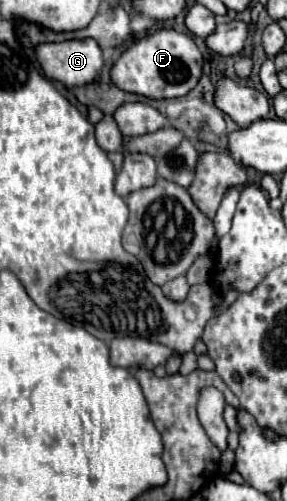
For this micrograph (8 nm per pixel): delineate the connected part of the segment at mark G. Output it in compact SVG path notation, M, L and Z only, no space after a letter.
M92 39L40 43L34 51L46 77L64 83L66 87L92 83L104 65L102 51Z

